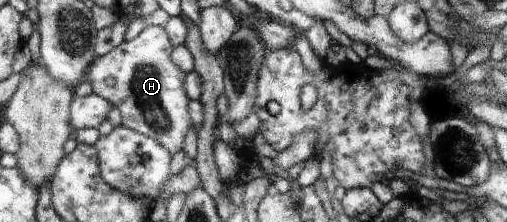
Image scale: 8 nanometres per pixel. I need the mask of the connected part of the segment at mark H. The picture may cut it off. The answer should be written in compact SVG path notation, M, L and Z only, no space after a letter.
M149 25L141 27L140 33L133 40L124 40L111 52L100 56L91 64L88 82L92 86L92 92L102 95L114 108L118 108L121 114L121 125L127 129L142 133L143 136L159 140L171 154L182 150L185 132L192 126L187 104L190 97L186 93L186 73L171 60L175 45L170 40L166 29L160 25Z

